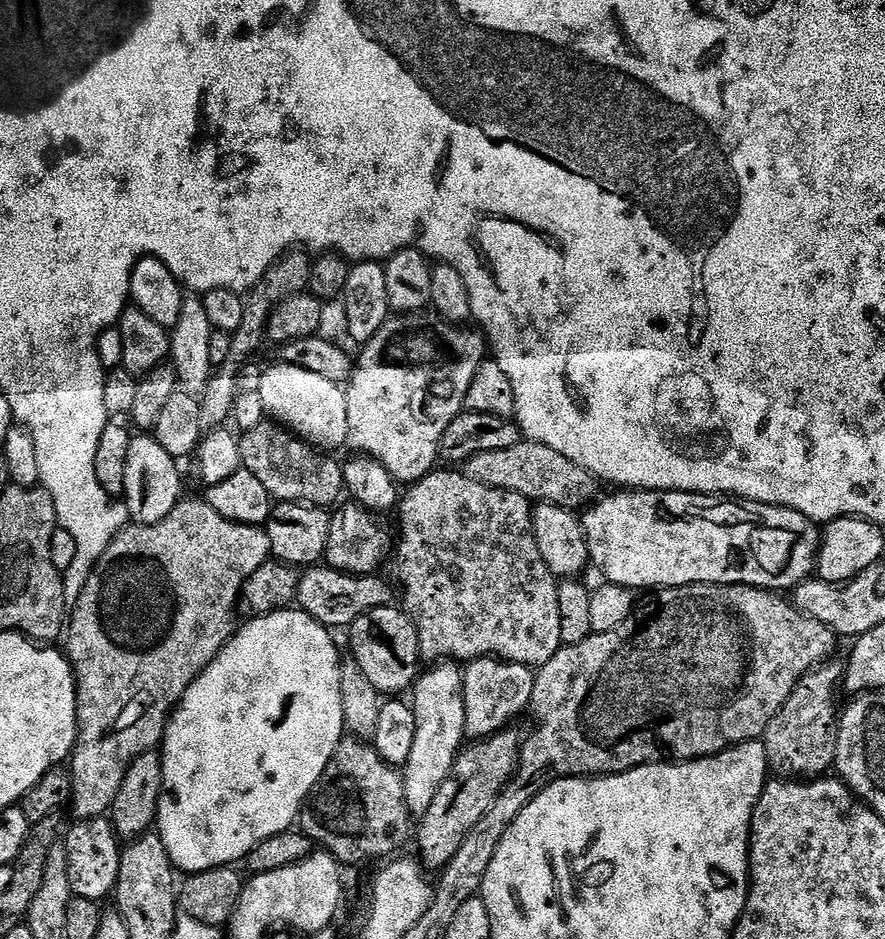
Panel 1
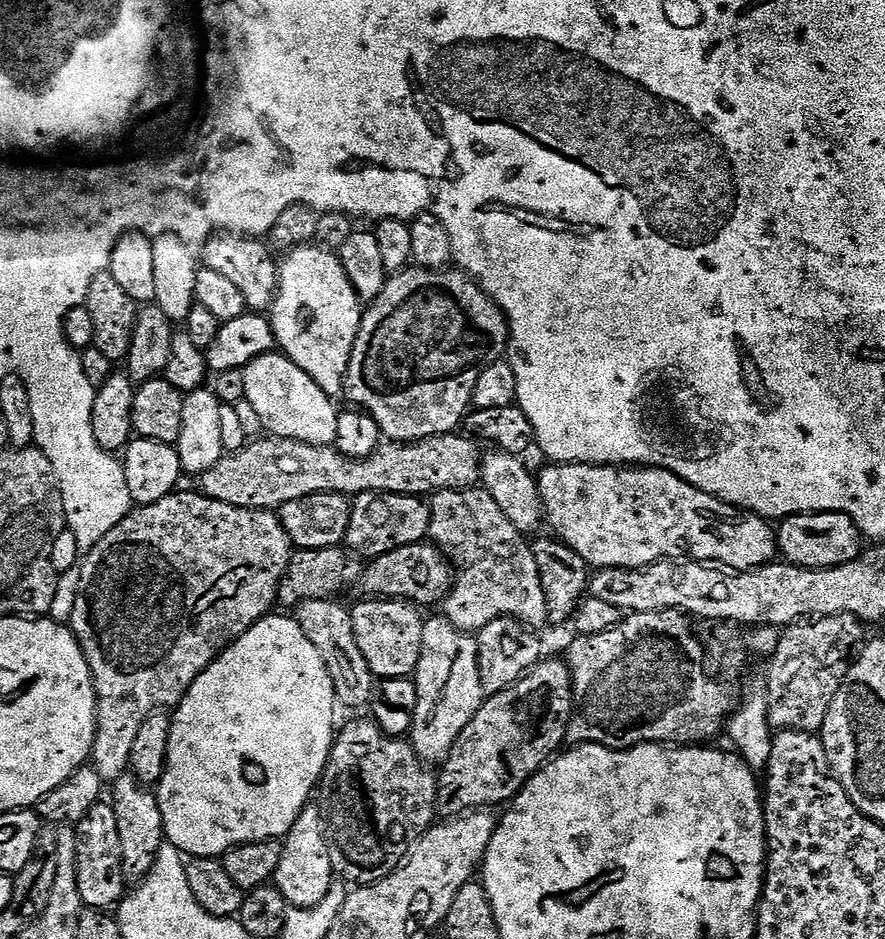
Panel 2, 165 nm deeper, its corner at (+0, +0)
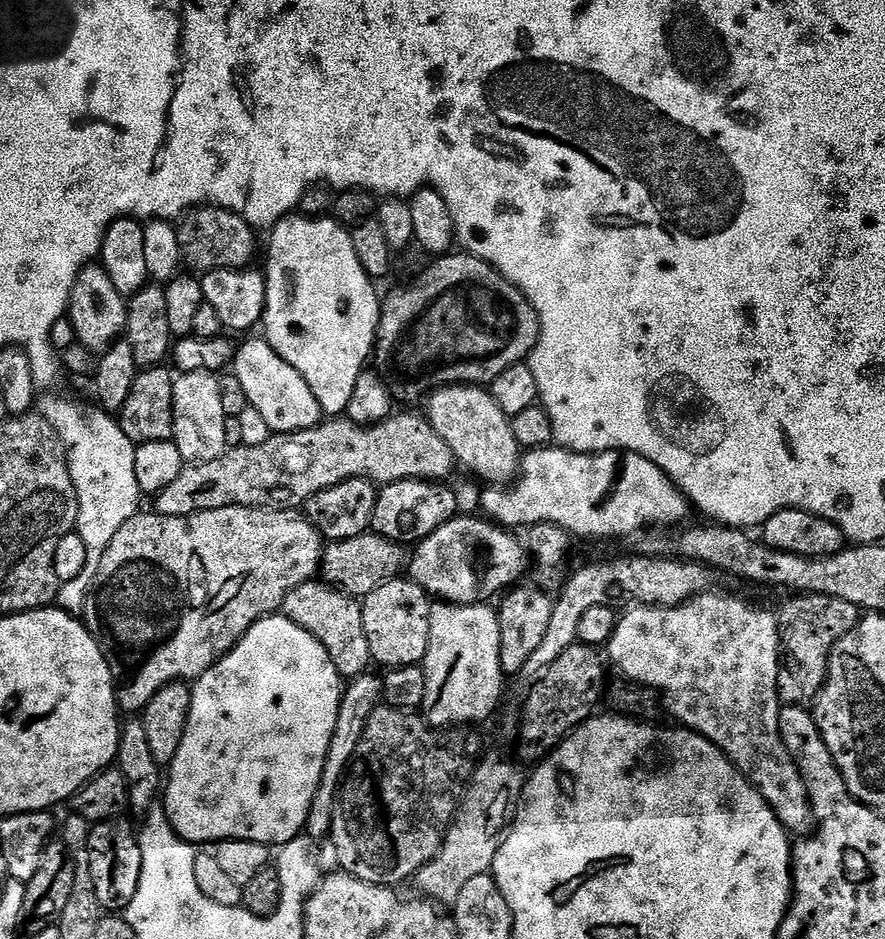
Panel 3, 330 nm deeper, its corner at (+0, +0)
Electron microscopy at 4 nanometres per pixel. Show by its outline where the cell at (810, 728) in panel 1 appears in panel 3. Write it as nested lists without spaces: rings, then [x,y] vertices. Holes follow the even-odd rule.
[[[800,594],[795,597],[778,616],[780,625],[780,669],[778,670],[778,694],[781,701],[788,706],[808,706],[815,701],[822,690],[824,679],[828,677],[828,656],[832,647],[862,619],[862,609],[854,602],[842,602],[842,598],[829,596],[810,596]]]

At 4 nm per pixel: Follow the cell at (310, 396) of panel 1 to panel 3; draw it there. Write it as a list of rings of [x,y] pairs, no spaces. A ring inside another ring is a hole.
[[[259,339],[246,341],[241,348],[239,345],[234,352],[234,374],[242,384],[250,407],[258,410],[258,414],[262,414],[262,418],[266,418],[266,426],[270,426],[273,433],[276,434],[306,430],[321,423],[322,413],[318,406],[318,398],[314,398],[310,386],[306,386],[306,378],[302,378],[302,374],[298,374],[298,370],[294,370],[294,366],[290,366],[290,362],[286,362],[276,353],[268,345],[267,339]]]

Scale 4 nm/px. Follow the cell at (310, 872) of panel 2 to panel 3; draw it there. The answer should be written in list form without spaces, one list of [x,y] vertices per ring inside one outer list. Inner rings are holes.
[[[365,674],[357,676],[343,689],[340,697],[340,709],[338,710],[338,722],[334,726],[332,741],[326,754],[324,773],[320,779],[320,785],[316,796],[312,799],[312,809],[308,815],[306,825],[307,835],[313,838],[327,837],[332,831],[332,807],[336,797],[337,787],[347,769],[352,756],[356,752],[358,742],[366,730],[366,722],[370,722],[370,714],[378,707],[382,700],[382,680],[379,675]]]

